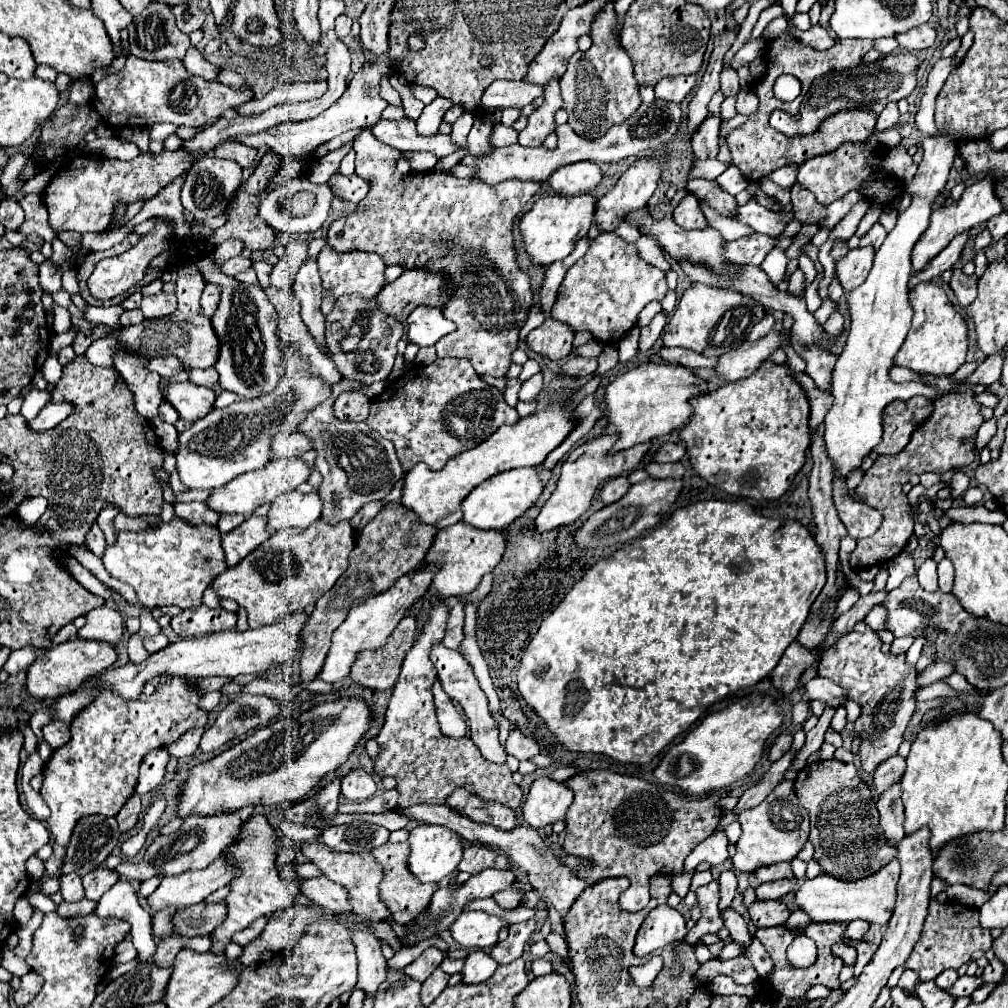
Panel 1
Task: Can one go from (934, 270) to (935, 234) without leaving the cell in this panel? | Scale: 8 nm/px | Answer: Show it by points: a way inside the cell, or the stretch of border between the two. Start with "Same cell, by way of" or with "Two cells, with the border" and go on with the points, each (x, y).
Two cells, with the border (911, 276), (915, 276), (929, 265), (930, 260), (933, 260), (944, 250), (958, 234), (968, 231)

